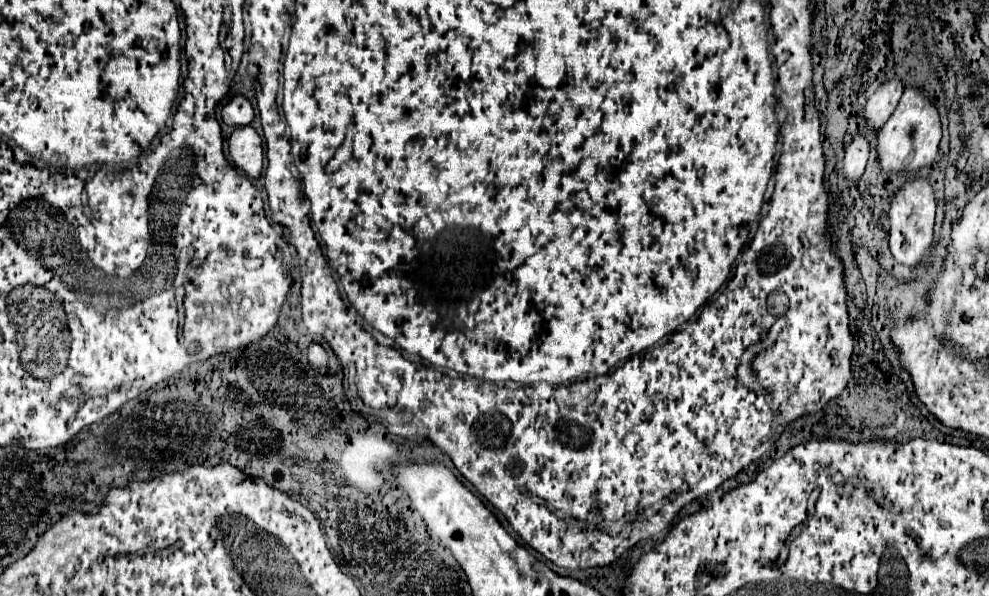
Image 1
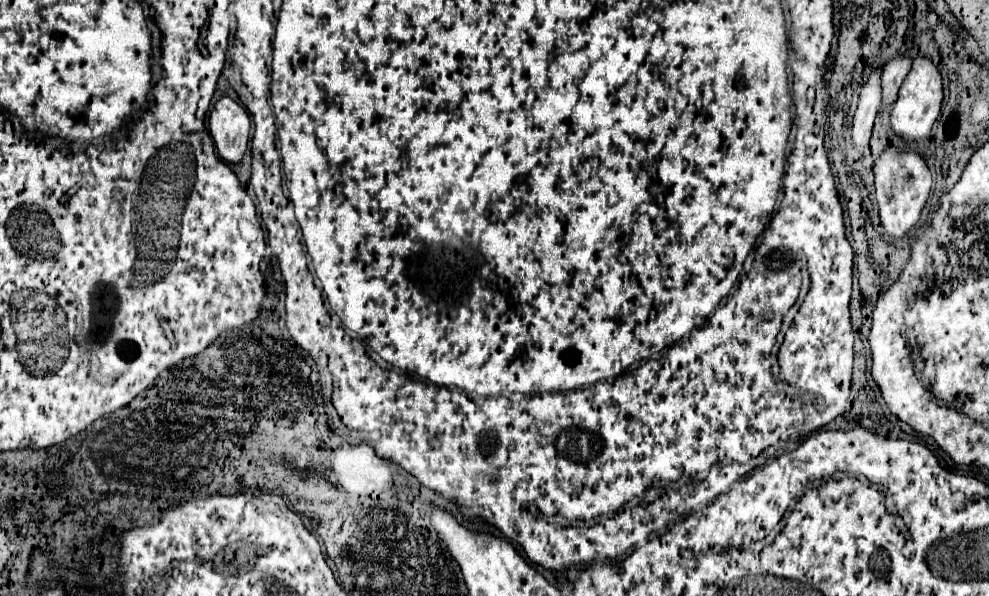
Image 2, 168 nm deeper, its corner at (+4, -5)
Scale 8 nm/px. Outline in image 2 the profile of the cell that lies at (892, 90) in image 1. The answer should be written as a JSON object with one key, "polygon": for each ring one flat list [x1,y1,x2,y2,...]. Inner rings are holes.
{"polygon":[[896,56,884,66,884,74,882,74,882,104,884,106,896,102,898,90,906,74,910,72,910,64,912,64,910,56]]}

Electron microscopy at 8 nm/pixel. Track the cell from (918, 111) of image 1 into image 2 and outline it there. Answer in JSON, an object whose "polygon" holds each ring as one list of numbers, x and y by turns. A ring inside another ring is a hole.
{"polygon":[[918,56,912,62,912,70,908,72,908,76,906,76,906,80,904,80,904,84,900,88,898,100,896,100,892,116,890,116,894,132,900,134,902,138,906,138,908,142,928,138,928,134,930,134,938,114,940,114,942,100,944,100,944,94,942,94,940,68,936,64,932,64,932,60,928,60,926,56]]}

